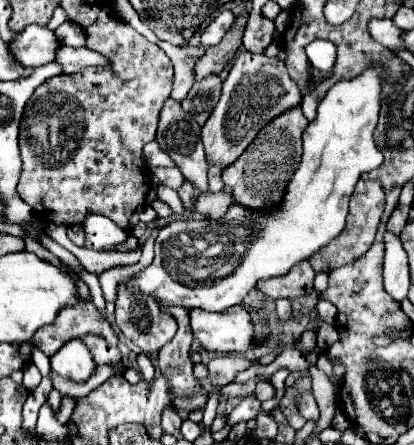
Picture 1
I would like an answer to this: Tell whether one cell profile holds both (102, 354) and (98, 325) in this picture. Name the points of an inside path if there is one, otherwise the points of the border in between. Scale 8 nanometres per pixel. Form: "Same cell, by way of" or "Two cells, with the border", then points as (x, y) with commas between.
Two cells, with the border (81, 339), (83, 336), (88, 335), (101, 336), (102, 339), (106, 340), (107, 344), (110, 344), (110, 347), (117, 347)

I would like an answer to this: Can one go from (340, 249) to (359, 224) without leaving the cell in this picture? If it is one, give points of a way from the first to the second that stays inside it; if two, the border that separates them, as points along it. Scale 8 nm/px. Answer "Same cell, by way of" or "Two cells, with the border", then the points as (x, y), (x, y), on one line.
Same cell, by way of (351, 237)

